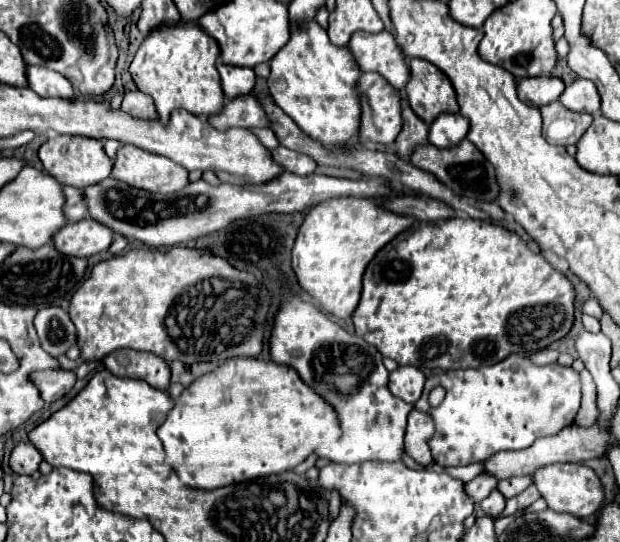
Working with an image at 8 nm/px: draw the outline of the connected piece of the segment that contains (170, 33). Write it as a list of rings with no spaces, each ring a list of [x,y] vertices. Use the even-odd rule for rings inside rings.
[[[195,23],[179,27],[159,27],[149,33],[139,47],[129,71],[139,91],[145,91],[155,101],[161,123],[169,123],[173,109],[185,109],[199,117],[217,115],[225,105],[225,95],[217,71],[219,47],[215,39],[205,35]]]

